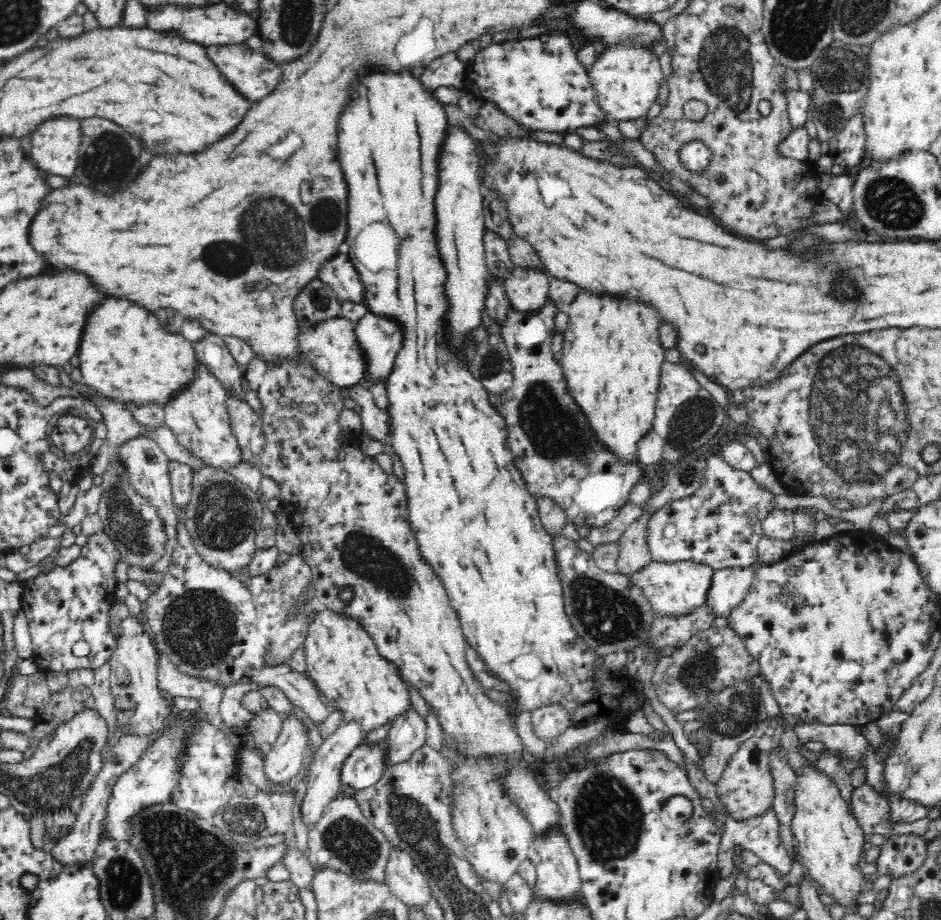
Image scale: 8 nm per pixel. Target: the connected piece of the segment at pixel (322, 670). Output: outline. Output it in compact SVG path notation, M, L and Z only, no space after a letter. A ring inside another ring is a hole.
M323 607L312 611L305 621L307 622L307 631L301 644L307 662L305 674L316 683L317 689L326 699L326 704L332 710L335 708L342 712L343 721L348 722L354 719L362 725L362 729L374 730L380 724L394 721L411 705L409 695L413 693L413 690L400 676L401 671L396 667L396 663L380 655L376 641L360 621L352 619L346 613Z

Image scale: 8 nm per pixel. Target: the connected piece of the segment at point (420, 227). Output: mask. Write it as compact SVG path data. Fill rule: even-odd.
M366 65L359 72L356 72L356 78L351 82L348 88L347 100L344 103L343 111L339 114L337 124L337 142L336 158L342 168L343 179L347 190L347 231L344 242L344 250L347 251L349 259L355 266L356 272L360 277L363 286L363 303L367 306L367 312L389 318L401 329L402 344L398 349L394 359L394 365L386 380L386 394L388 395L388 435L390 438L387 443L392 446L392 452L400 462L399 472L402 482L405 486L405 495L407 496L408 521L412 532L416 537L419 551L425 558L425 561L437 572L441 583L444 585L446 594L449 598L451 607L457 612L461 629L472 657L482 675L489 683L507 689L514 712L530 711L532 712L539 706L550 703L562 703L566 710L570 711L570 720L574 722L573 728L578 728L579 724L590 724L595 729L601 727L612 727L618 729L628 729L628 725L639 720L638 705L635 699L636 684L627 677L626 674L612 674L602 667L602 657L594 655L594 651L584 642L582 637L573 629L570 619L565 613L563 601L563 588L557 573L557 564L555 563L555 550L553 549L553 537L546 531L541 521L541 514L537 508L537 500L527 489L526 481L520 469L516 467L513 456L507 442L507 424L492 404L490 404L490 393L483 383L476 379L470 366L470 347L459 346L451 338L451 327L448 324L448 316L451 312L451 301L448 300L447 282L448 271L444 267L444 261L440 257L439 235L436 228L436 194L440 188L440 156L443 152L444 140L449 134L448 115L446 115L445 104L436 97L434 90L424 87L420 77L414 76L410 69L400 69L399 71L388 71L384 68L372 67ZM373 222L383 222L390 225L399 238L398 241L398 268L396 270L378 270L370 272L368 268L362 266L362 262L354 254L354 244L356 244L356 235L362 232L362 229Z

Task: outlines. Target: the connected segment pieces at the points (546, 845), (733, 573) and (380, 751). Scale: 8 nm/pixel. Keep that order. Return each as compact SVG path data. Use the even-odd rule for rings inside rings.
M552 825L541 835L534 836L528 859L536 867L537 881L533 886L533 890L535 890L534 899L577 899L577 897L582 899L578 862L568 845L566 833L560 825Z
M746 568L713 569L705 607L714 618L726 618L744 600L752 581L754 570Z
M388 736L368 744L362 742L342 766L340 795L351 796L356 789L378 782L388 765Z

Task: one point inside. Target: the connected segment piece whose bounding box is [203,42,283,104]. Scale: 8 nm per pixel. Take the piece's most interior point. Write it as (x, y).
(252, 75)

